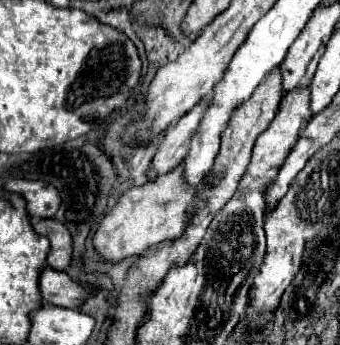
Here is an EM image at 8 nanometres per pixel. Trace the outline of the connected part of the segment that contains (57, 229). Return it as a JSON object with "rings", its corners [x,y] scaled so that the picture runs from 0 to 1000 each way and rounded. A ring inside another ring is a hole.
{"rings":[[[91,632],[91,649],[103,672],[132,678],[150,696],[150,730],[138,742],[138,765],[162,783],[191,783],[209,771],[209,730],[215,730],[215,696],[209,672],[162,632]]]}

